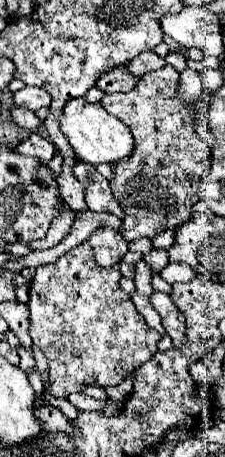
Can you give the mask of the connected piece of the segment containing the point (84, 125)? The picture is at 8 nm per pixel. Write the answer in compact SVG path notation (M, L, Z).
M77 97L65 103L63 115L59 117L59 129L75 149L79 161L97 165L97 163L117 163L125 155L133 153L133 137L129 129L113 115L105 111L101 103L89 103L85 97Z

